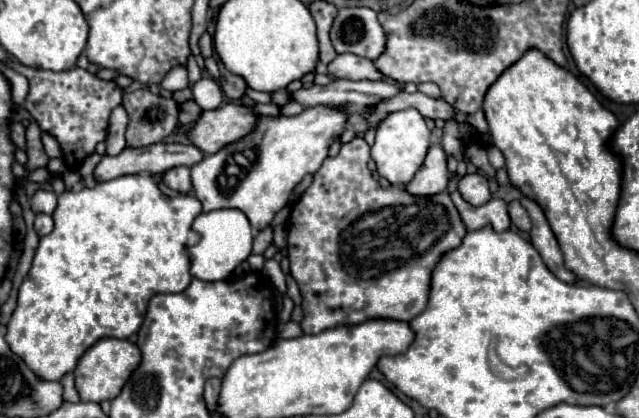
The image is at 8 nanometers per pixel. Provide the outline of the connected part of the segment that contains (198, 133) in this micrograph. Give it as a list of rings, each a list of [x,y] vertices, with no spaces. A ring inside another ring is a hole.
[[[226,103],[212,111],[202,111],[188,131],[188,139],[204,153],[216,153],[224,145],[248,135],[256,123],[256,115],[246,105]]]

